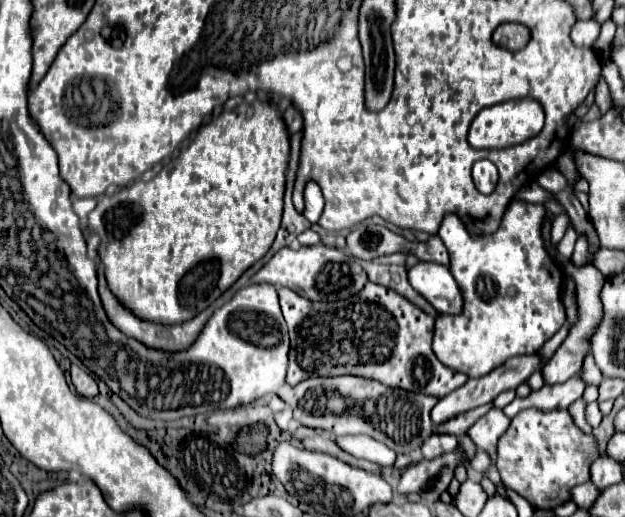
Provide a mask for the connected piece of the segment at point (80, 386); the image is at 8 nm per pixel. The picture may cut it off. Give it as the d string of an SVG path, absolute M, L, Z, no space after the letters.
M73 366L71 368L71 382L73 382L75 390L81 396L85 396L85 398L97 396L97 384L95 384L95 380L85 370L81 370L79 366Z

